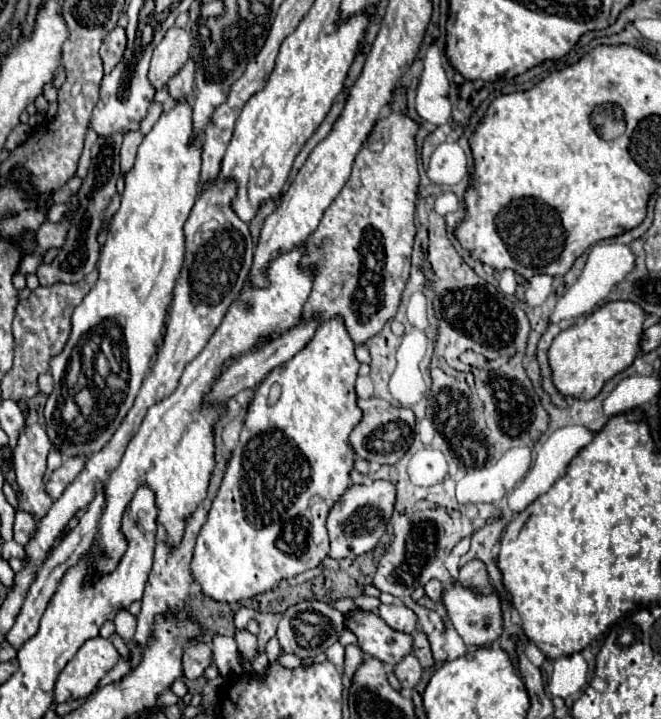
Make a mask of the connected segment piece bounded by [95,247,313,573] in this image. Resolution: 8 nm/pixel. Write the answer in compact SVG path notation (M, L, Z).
M297 247L285 255L279 255L267 267L267 277L271 285L267 289L245 287L237 301L229 307L225 319L205 345L205 349L193 359L179 381L179 387L163 401L149 407L143 425L137 435L127 445L119 467L111 473L107 481L107 507L101 517L99 535L95 545L101 549L101 555L95 557L97 573L109 573L115 569L119 559L127 549L127 541L121 535L121 517L125 505L129 505L133 493L139 485L149 485L157 495L157 521L165 527L165 541L169 545L179 545L185 529L185 519L195 511L207 495L209 477L213 471L213 421L223 413L225 407L203 405L203 395L209 391L209 385L223 371L223 361L245 351L255 351L259 341L269 341L289 331L301 319L303 303L311 293L311 275L307 269L299 267L305 249Z

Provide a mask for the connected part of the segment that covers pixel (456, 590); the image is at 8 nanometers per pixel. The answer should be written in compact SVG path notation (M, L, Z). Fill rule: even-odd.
M455 583L451 589L443 593L443 603L449 615L449 621L463 637L467 645L487 647L503 633L503 617L501 617L501 603L495 595L483 595L475 589L465 589L461 583Z

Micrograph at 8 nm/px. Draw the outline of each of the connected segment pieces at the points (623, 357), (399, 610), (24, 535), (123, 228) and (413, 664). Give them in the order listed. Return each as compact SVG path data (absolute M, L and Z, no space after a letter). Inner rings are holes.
M613 301L597 307L583 321L561 331L547 351L549 369L557 391L563 397L593 399L605 381L627 369L639 355L643 319L645 311L637 303Z
M379 605L379 617L395 631L413 633L417 625L417 615L405 605Z
M19 511L17 515L15 515L15 527L13 527L13 533L15 533L15 541L17 543L21 543L21 545L25 545L25 543L29 543L29 539L35 535L35 519L29 515L29 513L25 513L25 511Z
M177 101L169 111L163 111L153 129L143 137L141 153L137 149L135 167L125 177L125 191L121 197L121 207L111 221L111 231L105 245L101 247L101 257L97 263L99 277L95 287L85 295L85 299L75 307L71 315L71 335L67 345L59 355L49 361L49 373L53 375L53 391L49 393L43 409L47 423L47 435L51 439L51 449L59 451L63 457L93 455L113 437L121 425L127 411L133 407L135 395L151 367L157 345L163 337L165 317L173 299L173 287L185 259L185 237L183 223L199 195L199 171L201 171L201 141L191 139L191 105L187 101ZM89 387L93 395L93 409L81 413L71 401L73 395ZM69 403L71 417L61 417L63 405Z
M407 655L405 659L401 659L401 663L395 665L393 673L399 679L399 683L403 685L403 689L413 689L415 683L421 679L423 669L417 663L417 657L415 655Z

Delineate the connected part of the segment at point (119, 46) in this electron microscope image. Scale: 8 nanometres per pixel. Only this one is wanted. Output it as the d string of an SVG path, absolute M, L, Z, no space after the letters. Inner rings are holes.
M115 27L115 29L109 31L107 37L103 39L101 49L99 49L99 55L101 55L101 59L103 59L105 73L109 73L109 71L123 59L125 43L127 43L127 37L125 37L125 29L123 29L123 27Z

